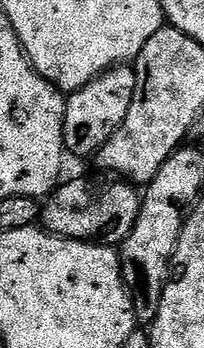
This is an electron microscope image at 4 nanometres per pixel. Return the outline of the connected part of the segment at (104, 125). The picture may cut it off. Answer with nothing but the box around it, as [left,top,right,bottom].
[64,65,136,156]

